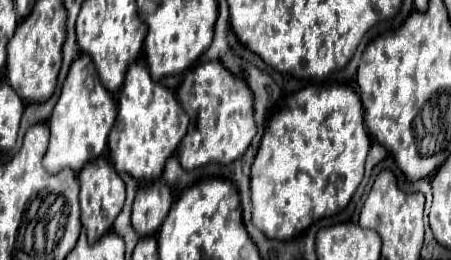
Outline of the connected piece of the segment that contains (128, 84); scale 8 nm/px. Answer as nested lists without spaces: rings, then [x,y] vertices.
[[[137,61],[131,63],[127,73],[125,73],[125,83],[123,83],[123,89],[121,89],[121,95],[119,95],[119,115],[117,115],[117,121],[115,121],[115,125],[109,133],[109,139],[107,139],[109,141],[109,157],[115,165],[115,169],[117,171],[127,171],[129,175],[133,175],[139,181],[157,179],[163,171],[163,165],[165,165],[167,157],[171,157],[175,153],[181,139],[185,137],[187,123],[189,123],[189,117],[181,109],[175,93],[171,89],[155,83],[145,65],[141,65]]]

